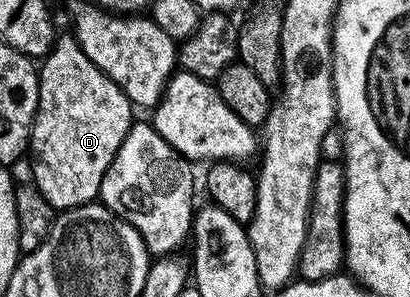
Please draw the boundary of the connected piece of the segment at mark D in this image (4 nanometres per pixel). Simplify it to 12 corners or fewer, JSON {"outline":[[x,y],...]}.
{"outline":[[72,34],[44,56],[32,182],[82,207],[134,104]]}

